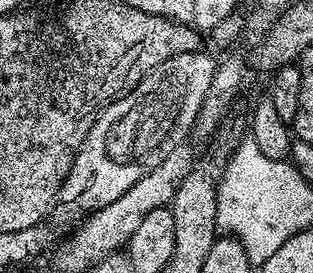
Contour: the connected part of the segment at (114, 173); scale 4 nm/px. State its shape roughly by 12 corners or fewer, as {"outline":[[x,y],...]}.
{"outline":[[177,53],[102,108],[53,219],[117,201],[194,132],[216,57]]}

